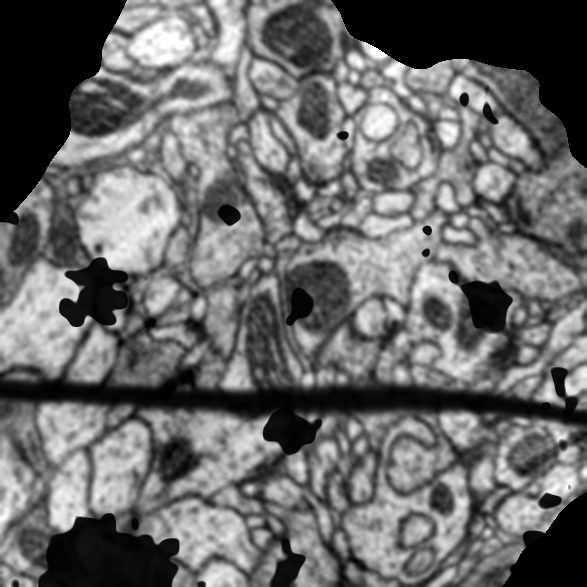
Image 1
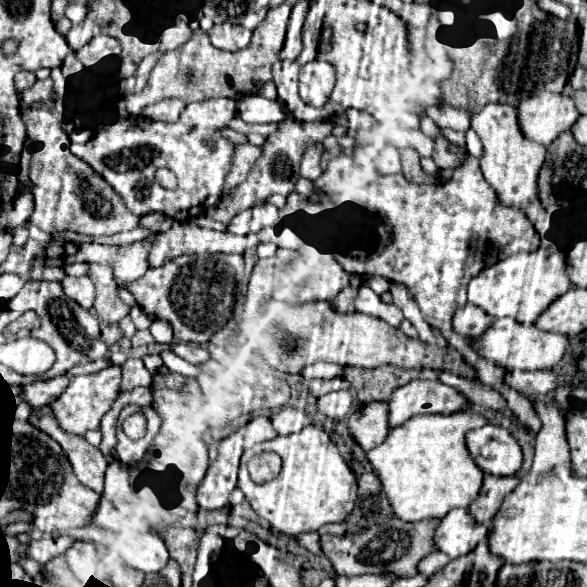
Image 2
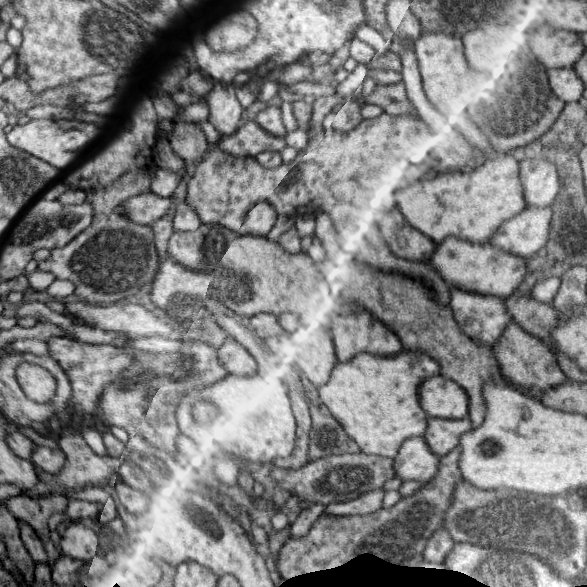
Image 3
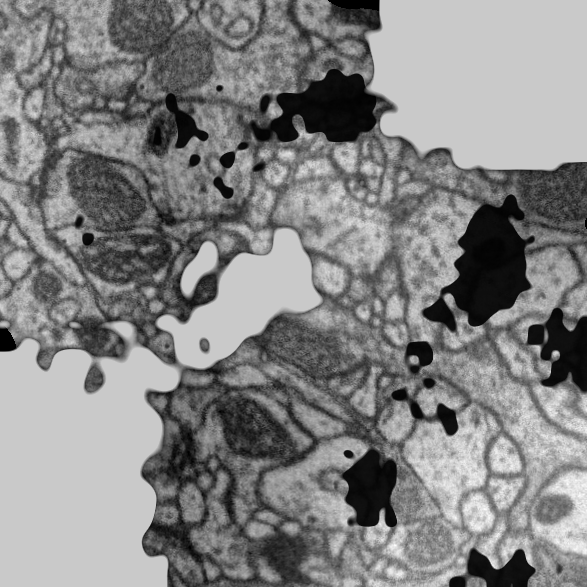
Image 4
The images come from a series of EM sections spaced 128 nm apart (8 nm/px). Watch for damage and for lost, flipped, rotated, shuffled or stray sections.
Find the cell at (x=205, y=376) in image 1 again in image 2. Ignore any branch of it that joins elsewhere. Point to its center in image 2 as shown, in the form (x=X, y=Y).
(x=343, y=305)

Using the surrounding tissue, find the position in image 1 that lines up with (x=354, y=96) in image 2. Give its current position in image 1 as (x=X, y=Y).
(x=381, y=505)

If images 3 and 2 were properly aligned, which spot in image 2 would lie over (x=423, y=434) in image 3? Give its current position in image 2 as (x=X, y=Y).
(x=478, y=492)

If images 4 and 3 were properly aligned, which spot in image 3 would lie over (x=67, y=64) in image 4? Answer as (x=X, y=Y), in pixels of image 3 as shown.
(x=16, y=64)

